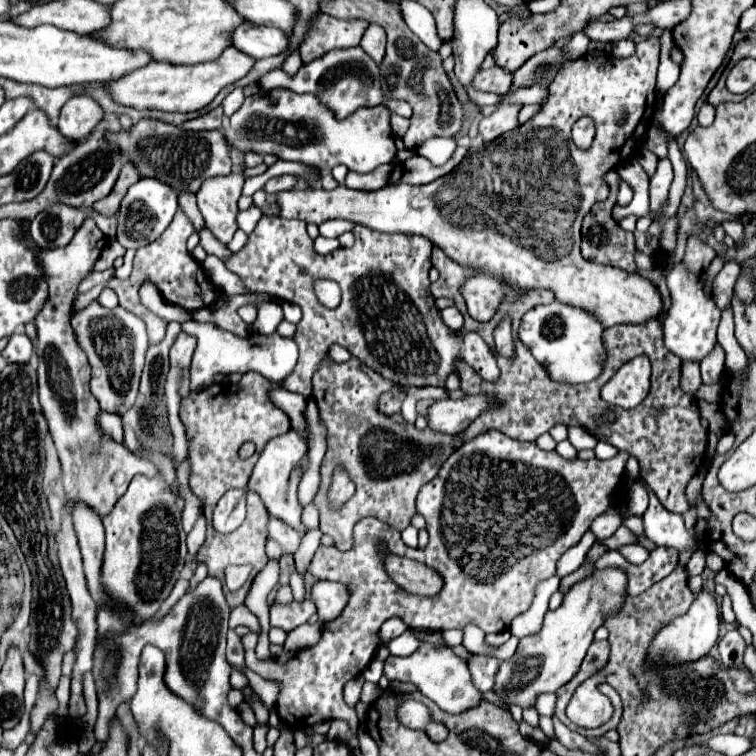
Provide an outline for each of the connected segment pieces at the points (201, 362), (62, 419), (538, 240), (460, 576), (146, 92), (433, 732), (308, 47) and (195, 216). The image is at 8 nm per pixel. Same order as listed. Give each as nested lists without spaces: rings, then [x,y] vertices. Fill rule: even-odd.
[[[196,320],[184,322],[182,330],[186,334],[192,334],[198,338],[198,346],[196,346],[192,366],[190,366],[190,388],[192,390],[210,386],[214,374],[218,374],[218,372],[246,374],[246,372],[254,370],[272,382],[282,382],[294,370],[296,360],[298,360],[298,346],[294,344],[294,340],[282,338],[280,334],[262,336],[262,334],[254,332],[248,338],[240,338],[236,334],[230,334],[228,330],[222,330],[216,324],[200,324]]]
[[[86,218],[68,246],[56,250],[34,250],[44,280],[48,282],[48,300],[34,318],[38,332],[38,396],[62,462],[62,482],[68,502],[82,500],[100,516],[106,516],[112,510],[136,474],[144,474],[146,478],[156,476],[156,466],[152,462],[138,458],[124,444],[104,438],[98,430],[96,416],[100,406],[89,388],[91,368],[84,358],[84,350],[80,350],[76,342],[76,332],[70,326],[78,284],[92,272],[104,244],[104,236],[96,222]]]
[[[650,36],[636,44],[636,54],[630,58],[614,58],[608,54],[594,58],[586,54],[580,60],[566,64],[550,84],[548,98],[542,102],[532,120],[492,142],[476,142],[450,174],[430,184],[388,184],[380,190],[368,192],[350,190],[346,186],[338,186],[332,192],[318,188],[286,190],[276,194],[280,218],[296,218],[318,226],[326,220],[342,218],[376,232],[420,234],[428,238],[456,264],[472,270],[472,276],[462,282],[460,294],[470,316],[480,322],[488,322],[498,312],[502,300],[506,298],[506,284],[520,294],[538,288],[552,290],[558,302],[588,310],[604,328],[618,324],[644,324],[652,318],[660,318],[664,312],[662,296],[650,280],[642,278],[640,274],[628,274],[616,266],[602,266],[584,260],[580,254],[582,218],[588,214],[594,202],[606,200],[610,194],[604,174],[618,168],[622,162],[636,158],[644,146],[642,136],[648,132],[652,114],[656,112],[658,52],[660,42],[658,38]],[[580,116],[590,116],[596,122],[596,138],[588,150],[580,150],[570,138],[570,128]],[[620,118],[624,118],[622,126],[616,124]]]
[[[490,430],[486,434],[480,434],[472,442],[466,442],[460,446],[440,468],[438,476],[424,484],[416,498],[416,510],[418,514],[424,514],[424,520],[428,524],[430,532],[430,552],[426,550],[414,550],[408,548],[398,530],[392,530],[392,526],[380,522],[378,518],[364,518],[358,522],[358,534],[356,544],[348,552],[340,552],[334,546],[320,546],[314,554],[314,558],[308,564],[308,574],[322,580],[336,580],[342,582],[348,592],[350,600],[344,608],[344,612],[334,618],[332,622],[326,622],[322,626],[322,636],[316,646],[304,648],[296,652],[286,664],[280,664],[272,658],[258,660],[255,648],[258,635],[248,632],[242,636],[242,644],[246,650],[246,666],[260,674],[262,678],[278,680],[282,690],[276,702],[276,712],[280,720],[288,728],[306,728],[314,726],[318,722],[326,720],[344,720],[350,726],[352,736],[358,734],[358,716],[352,706],[344,702],[342,690],[344,684],[358,674],[372,662],[376,652],[376,640],[378,630],[384,624],[384,620],[398,616],[408,628],[412,630],[448,630],[448,628],[464,628],[466,624],[476,624],[484,632],[502,632],[510,628],[510,622],[514,616],[528,610],[534,596],[534,586],[540,580],[546,580],[556,574],[556,560],[574,544],[580,542],[580,538],[588,532],[592,520],[600,514],[604,514],[612,502],[618,504],[618,494],[624,494],[624,468],[626,468],[628,454],[618,452],[610,460],[564,460],[554,450],[544,452],[534,442],[518,442],[508,438],[502,432]],[[376,536],[382,536],[388,550],[406,556],[412,560],[418,560],[430,568],[434,568],[442,580],[444,586],[440,594],[434,598],[410,598],[410,594],[402,588],[398,588],[388,574],[384,572],[382,560],[376,550]]]
[[[232,46],[230,50],[224,50],[220,58],[192,64],[192,66],[176,66],[170,62],[150,62],[148,66],[132,72],[130,76],[124,76],[116,82],[108,82],[106,88],[116,102],[138,110],[158,108],[164,112],[196,112],[208,106],[224,86],[244,78],[252,70],[254,62],[256,62],[254,58],[248,58],[248,54]]]
[[[428,720],[424,724],[424,730],[426,730],[430,740],[444,740],[444,738],[448,738],[448,728],[442,722],[430,722]]]
[[[318,14],[308,32],[304,44],[300,46],[300,56],[304,64],[320,58],[334,48],[358,46],[364,30],[368,28],[362,20],[338,20],[328,14]]]
[[[188,192],[186,194],[180,194],[178,196],[178,204],[180,204],[182,212],[186,214],[186,218],[194,224],[194,230],[196,232],[204,230],[204,218],[202,218],[198,206],[196,206],[196,196],[194,194],[188,194]]]

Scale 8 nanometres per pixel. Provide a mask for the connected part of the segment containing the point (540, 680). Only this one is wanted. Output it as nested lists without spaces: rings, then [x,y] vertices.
[[[596,570],[590,578],[572,586],[564,596],[564,602],[556,610],[548,610],[542,630],[520,640],[512,658],[500,664],[496,676],[496,694],[506,704],[518,704],[522,708],[534,706],[540,692],[556,692],[578,670],[586,656],[588,646],[594,640],[594,630],[602,626],[604,614],[614,614],[626,596],[626,574],[622,570]]]

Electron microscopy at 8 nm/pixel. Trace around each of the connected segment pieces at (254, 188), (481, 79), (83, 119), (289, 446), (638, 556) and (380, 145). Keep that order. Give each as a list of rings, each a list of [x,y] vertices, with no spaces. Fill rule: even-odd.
[[[264,172],[264,174],[260,174],[260,176],[254,176],[254,178],[246,178],[242,194],[244,194],[244,196],[252,196],[254,192],[258,192],[258,190],[264,186],[264,182],[266,182],[266,180],[268,180],[266,172]]]
[[[498,66],[478,72],[476,78],[472,80],[472,86],[476,86],[476,90],[494,92],[498,96],[504,96],[510,90],[510,84],[512,84],[512,74]]]
[[[76,94],[76,98],[70,98],[62,106],[58,130],[70,140],[82,140],[92,132],[92,128],[102,120],[102,116],[104,112],[94,98]]]
[[[290,430],[288,434],[282,434],[282,436],[272,438],[272,440],[264,446],[264,450],[260,452],[260,458],[258,458],[256,466],[254,466],[252,478],[250,478],[250,482],[248,482],[248,488],[250,488],[250,490],[256,490],[256,492],[260,494],[260,498],[262,498],[266,510],[268,510],[272,516],[280,518],[282,522],[286,522],[288,526],[292,526],[294,530],[300,530],[300,532],[304,532],[304,528],[302,528],[302,524],[300,524],[302,506],[300,506],[298,500],[296,500],[296,478],[294,478],[294,474],[296,474],[296,466],[298,466],[300,458],[304,456],[304,452],[306,452],[306,444],[304,444],[304,440],[302,440],[294,430]],[[290,474],[292,474],[292,490],[288,490]]]
[[[624,544],[624,546],[618,548],[618,552],[620,552],[628,562],[632,562],[632,564],[640,564],[640,562],[644,562],[646,556],[648,556],[648,550],[642,548],[640,544]]]
[[[284,88],[264,90],[252,98],[246,98],[240,110],[236,110],[230,116],[230,128],[224,128],[222,134],[226,142],[230,144],[230,148],[236,148],[240,152],[252,150],[260,154],[276,154],[280,160],[314,164],[322,172],[328,172],[338,164],[344,164],[348,170],[354,170],[354,172],[370,172],[380,164],[392,162],[396,156],[396,146],[394,146],[392,128],[390,128],[390,112],[384,106],[362,108],[362,110],[356,110],[346,120],[336,120],[334,114],[326,106],[322,106],[312,94],[296,94]]]

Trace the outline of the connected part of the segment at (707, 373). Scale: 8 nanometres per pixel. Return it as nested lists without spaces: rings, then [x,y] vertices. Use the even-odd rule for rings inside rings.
[[[716,344],[712,352],[700,362],[702,366],[702,382],[704,384],[716,384],[720,380],[720,374],[724,370],[724,350]]]

